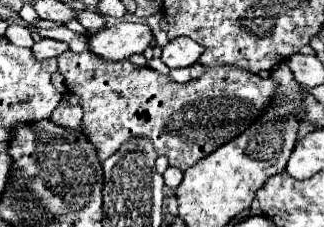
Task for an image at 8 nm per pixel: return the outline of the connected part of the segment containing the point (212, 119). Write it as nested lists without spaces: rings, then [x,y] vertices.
[[[66,51],[58,57],[58,69],[64,75],[66,87],[70,93],[80,97],[80,107],[84,109],[82,127],[90,143],[98,151],[98,159],[108,159],[130,135],[146,135],[152,139],[156,151],[166,155],[172,167],[186,171],[198,159],[206,157],[210,151],[238,137],[266,107],[268,99],[274,95],[276,83],[272,79],[262,79],[260,75],[250,75],[238,67],[214,67],[208,69],[202,77],[188,83],[176,83],[168,75],[160,75],[150,67],[138,67],[128,61],[110,63],[94,53],[74,53]]]

